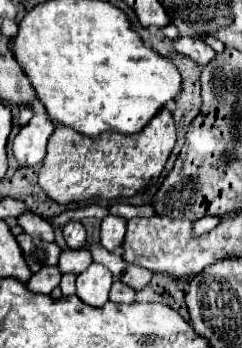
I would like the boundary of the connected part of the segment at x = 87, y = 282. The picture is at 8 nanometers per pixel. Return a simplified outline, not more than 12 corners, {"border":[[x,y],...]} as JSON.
{"border":[[91,264],[77,276],[77,296],[89,306],[109,300],[113,274]]}

